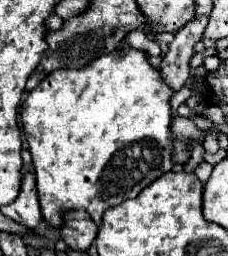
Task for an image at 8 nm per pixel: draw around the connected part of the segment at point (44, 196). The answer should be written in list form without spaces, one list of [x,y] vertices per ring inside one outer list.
[[[121,46],[119,50],[115,50],[111,54],[105,54],[99,60],[93,60],[91,64],[87,64],[87,68],[53,72],[51,76],[45,76],[33,92],[27,94],[25,102],[21,104],[21,122],[23,122],[23,130],[27,134],[27,144],[31,146],[31,156],[33,156],[35,176],[37,176],[37,192],[39,192],[41,216],[51,228],[61,228],[63,226],[63,214],[69,212],[69,210],[79,210],[79,208],[87,210],[95,224],[101,224],[101,214],[107,208],[117,206],[123,200],[135,198],[145,186],[149,186],[153,180],[157,180],[159,176],[163,176],[165,172],[169,172],[173,168],[173,162],[171,162],[173,140],[171,140],[171,132],[169,132],[169,124],[173,120],[171,106],[169,106],[171,96],[173,96],[173,92],[167,88],[167,84],[163,84],[163,80],[159,80],[159,70],[153,68],[147,62],[147,54],[141,52],[141,50],[129,48],[129,46]]]

